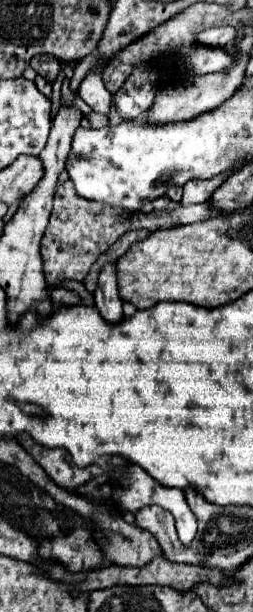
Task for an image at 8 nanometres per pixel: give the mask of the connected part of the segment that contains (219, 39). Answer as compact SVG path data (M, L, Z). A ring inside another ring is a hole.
M223 26L223 28L209 28L205 30L205 34L197 36L197 42L205 44L205 46L227 46L229 42L233 42L237 38L235 28L233 26Z

